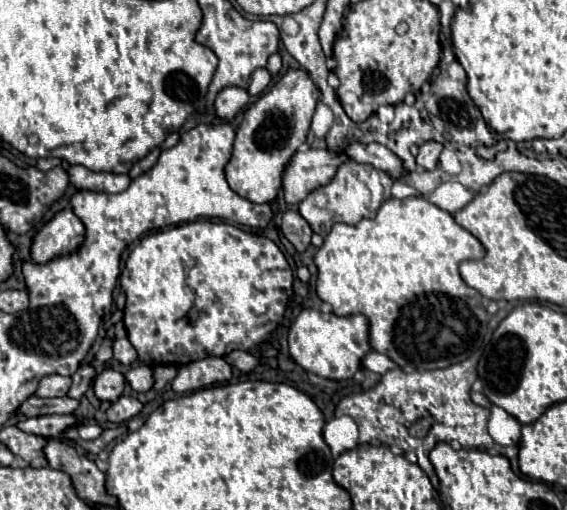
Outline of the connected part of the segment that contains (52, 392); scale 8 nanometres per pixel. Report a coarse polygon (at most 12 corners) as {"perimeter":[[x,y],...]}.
{"perimeter":[[43,377],[37,397],[63,397],[71,387],[71,377]]}

